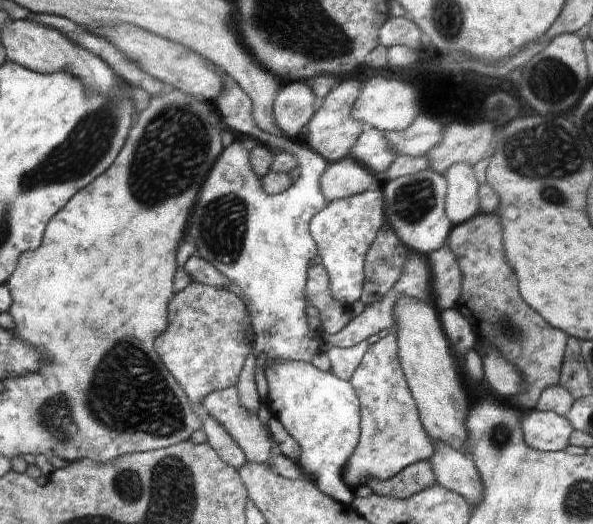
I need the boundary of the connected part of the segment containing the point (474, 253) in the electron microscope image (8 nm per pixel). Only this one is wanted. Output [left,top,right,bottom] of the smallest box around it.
[447,213,567,410]

